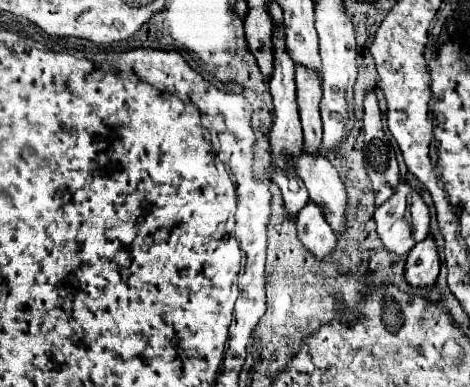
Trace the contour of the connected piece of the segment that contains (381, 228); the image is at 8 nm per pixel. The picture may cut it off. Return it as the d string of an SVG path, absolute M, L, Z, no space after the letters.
M399 181L401 185L395 187L393 197L389 197L381 207L375 209L375 223L377 223L377 233L391 253L397 255L407 255L415 243L423 241L429 233L429 207L425 205L423 197L405 181Z

